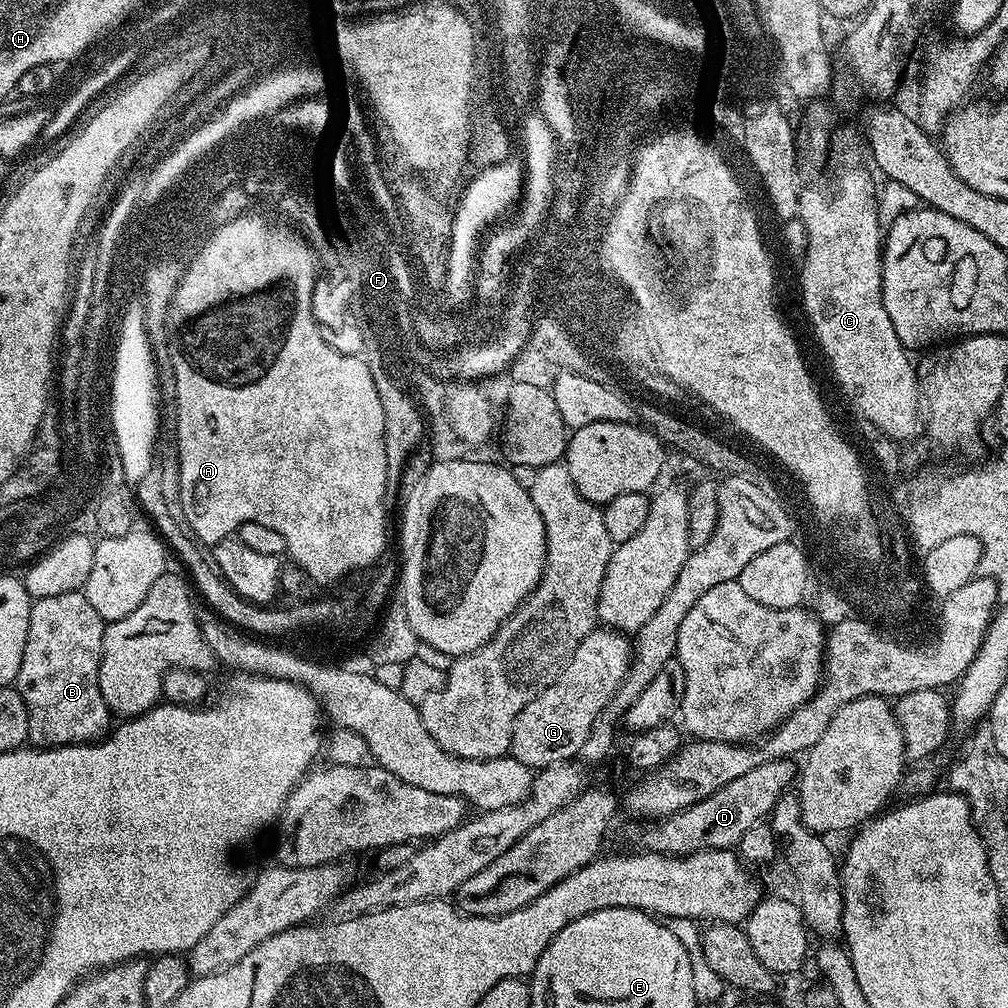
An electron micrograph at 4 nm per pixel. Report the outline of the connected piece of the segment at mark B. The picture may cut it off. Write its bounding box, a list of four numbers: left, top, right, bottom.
[14,591,114,748]

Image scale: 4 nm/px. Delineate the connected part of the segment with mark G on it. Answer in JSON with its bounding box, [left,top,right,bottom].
[510,627,633,770]

